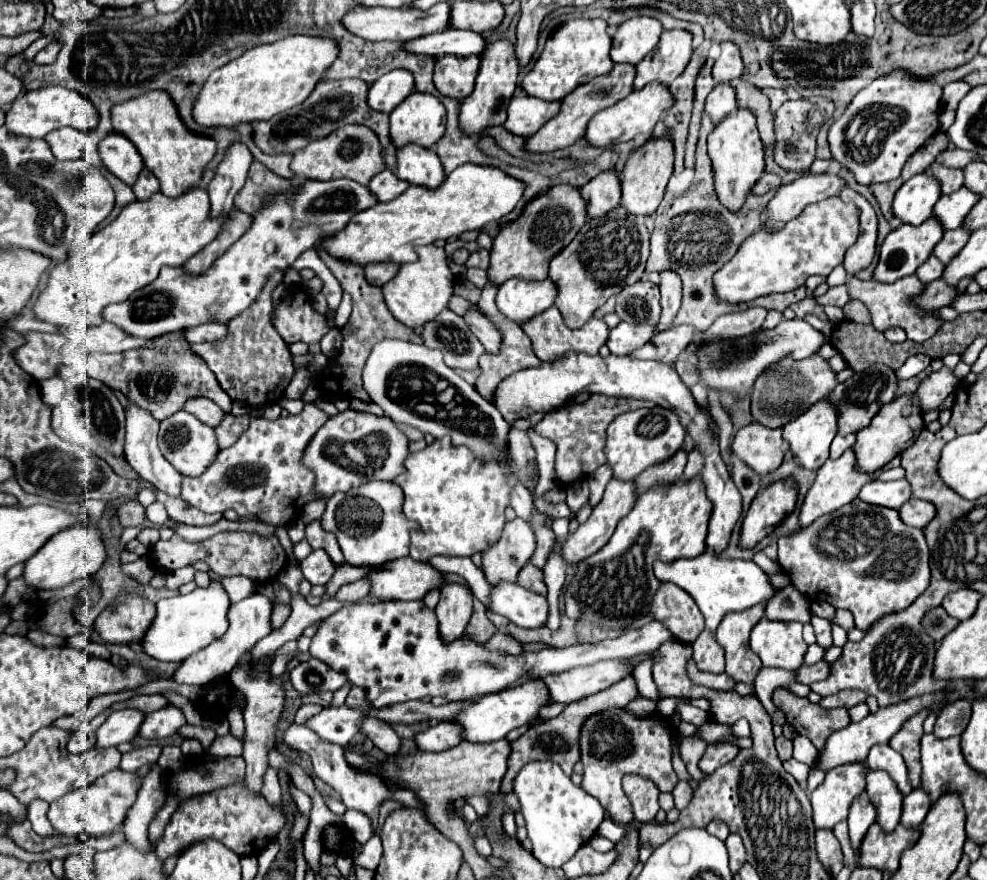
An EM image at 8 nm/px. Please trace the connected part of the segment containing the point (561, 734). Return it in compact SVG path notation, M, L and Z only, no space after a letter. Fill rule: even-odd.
M626 676L618 684L612 684L610 688L606 688L598 694L592 694L588 698L582 698L578 702L568 704L560 716L556 716L552 720L544 720L538 726L530 726L528 732L524 732L518 740L512 742L512 756L508 756L508 772L504 774L504 780L500 784L500 792L502 794L512 792L512 780L516 778L516 772L520 772L520 768L524 764L534 762L534 760L552 760L552 762L560 764L564 774L570 776L574 764L580 760L580 728L584 726L584 720L588 716L592 716L594 712L602 712L604 708L624 708L628 702L632 702L636 698L638 698L636 682L632 676Z

